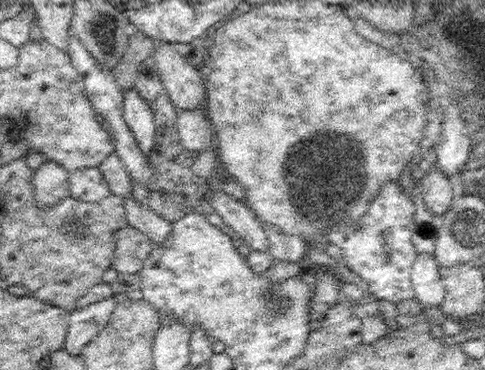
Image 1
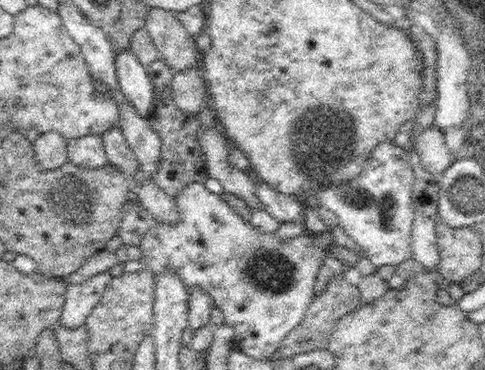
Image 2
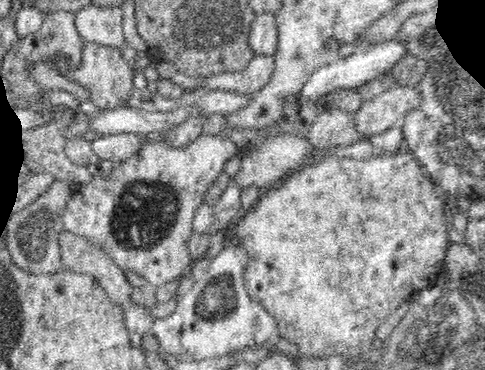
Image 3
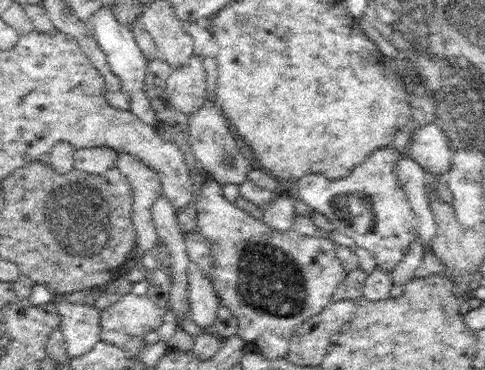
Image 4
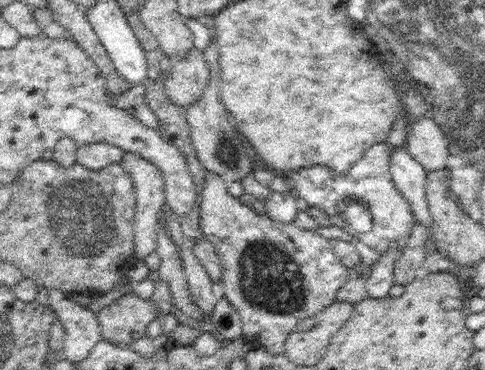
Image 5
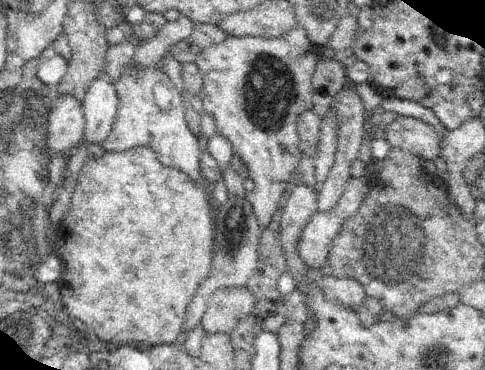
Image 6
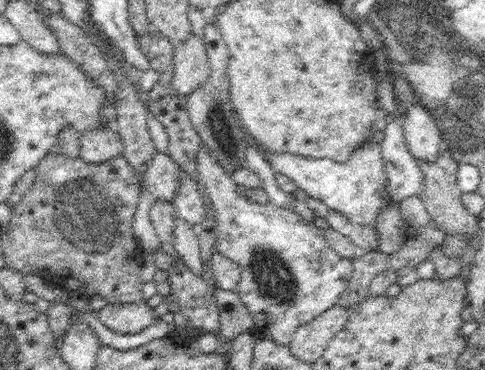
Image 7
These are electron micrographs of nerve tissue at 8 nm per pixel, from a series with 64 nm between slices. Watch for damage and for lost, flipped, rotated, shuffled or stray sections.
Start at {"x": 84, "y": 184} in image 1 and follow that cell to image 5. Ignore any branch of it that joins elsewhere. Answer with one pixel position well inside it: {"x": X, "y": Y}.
{"x": 94, "y": 156}

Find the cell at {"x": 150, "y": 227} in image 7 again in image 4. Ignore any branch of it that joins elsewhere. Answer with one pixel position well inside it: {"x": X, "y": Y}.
{"x": 146, "y": 186}

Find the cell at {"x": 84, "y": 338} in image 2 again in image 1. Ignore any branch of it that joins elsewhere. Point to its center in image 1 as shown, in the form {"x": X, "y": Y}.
{"x": 69, "y": 369}

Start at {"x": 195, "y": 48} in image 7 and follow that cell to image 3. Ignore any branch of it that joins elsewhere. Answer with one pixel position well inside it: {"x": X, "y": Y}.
{"x": 336, "y": 129}

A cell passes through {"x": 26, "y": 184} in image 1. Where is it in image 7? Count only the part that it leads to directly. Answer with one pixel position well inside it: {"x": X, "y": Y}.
{"x": 75, "y": 223}

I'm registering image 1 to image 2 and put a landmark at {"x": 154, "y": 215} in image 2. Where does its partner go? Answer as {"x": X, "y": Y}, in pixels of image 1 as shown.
{"x": 156, "y": 245}

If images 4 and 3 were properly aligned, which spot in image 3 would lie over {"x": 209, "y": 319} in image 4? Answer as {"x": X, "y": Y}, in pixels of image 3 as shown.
{"x": 108, "y": 152}

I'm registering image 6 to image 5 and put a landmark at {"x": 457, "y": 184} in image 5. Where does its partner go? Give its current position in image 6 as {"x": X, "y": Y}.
{"x": 62, "y": 69}

